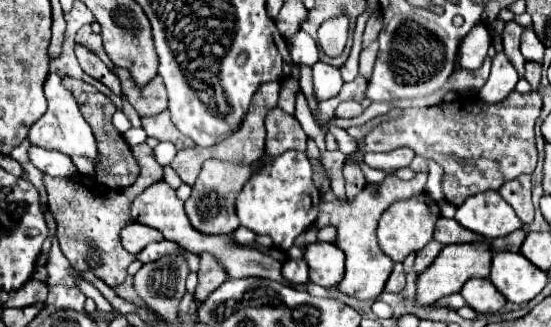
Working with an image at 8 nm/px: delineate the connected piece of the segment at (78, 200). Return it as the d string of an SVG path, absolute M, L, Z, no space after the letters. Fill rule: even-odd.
M145 142L131 150L137 152L137 164L141 172L135 184L125 190L107 188L95 182L95 178L87 180L87 176L83 174L73 174L71 178L43 176L43 184L47 190L47 206L57 220L57 240L61 252L77 272L89 270L107 286L121 284L127 278L127 266L135 260L135 256L123 250L119 242L119 230L133 222L129 212L133 198L154 182L164 178L163 168L155 162L153 150Z

